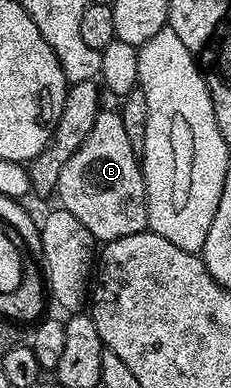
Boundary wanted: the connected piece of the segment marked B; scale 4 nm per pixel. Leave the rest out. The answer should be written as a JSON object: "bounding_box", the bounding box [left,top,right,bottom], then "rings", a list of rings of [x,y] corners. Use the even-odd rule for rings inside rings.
{"bounding_box":[56,109,147,244],"rings":[[[99,109],[92,132],[64,164],[56,191],[61,209],[72,212],[99,243],[105,244],[147,229],[146,185],[139,155],[134,154],[117,109]]]}

